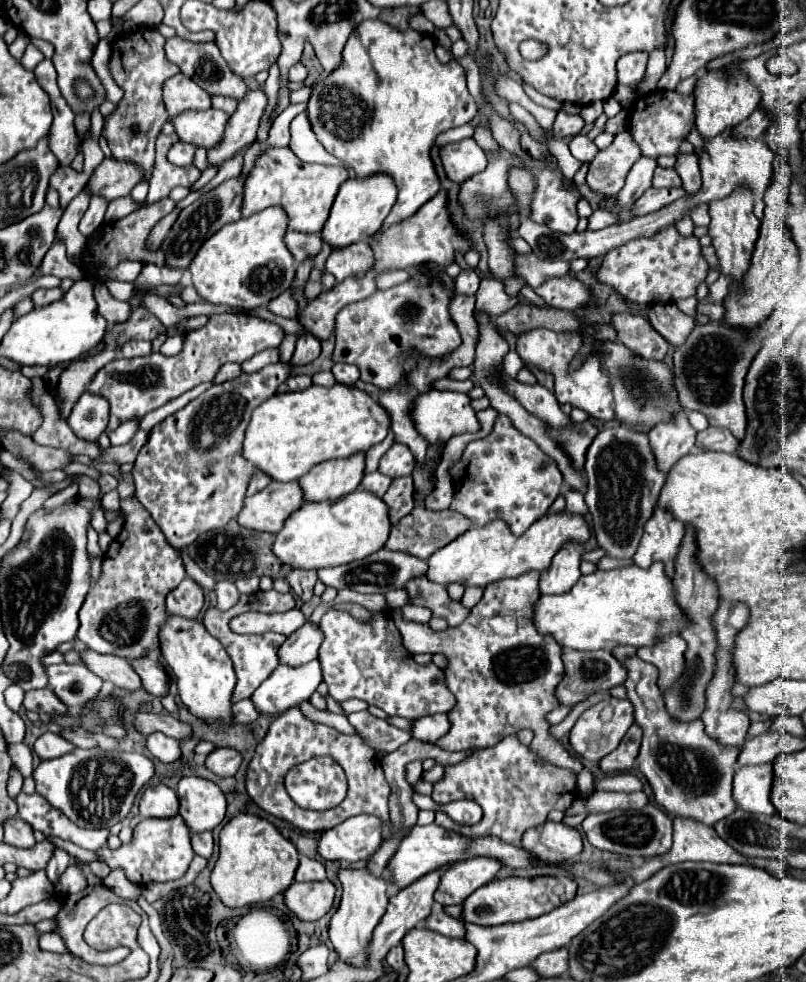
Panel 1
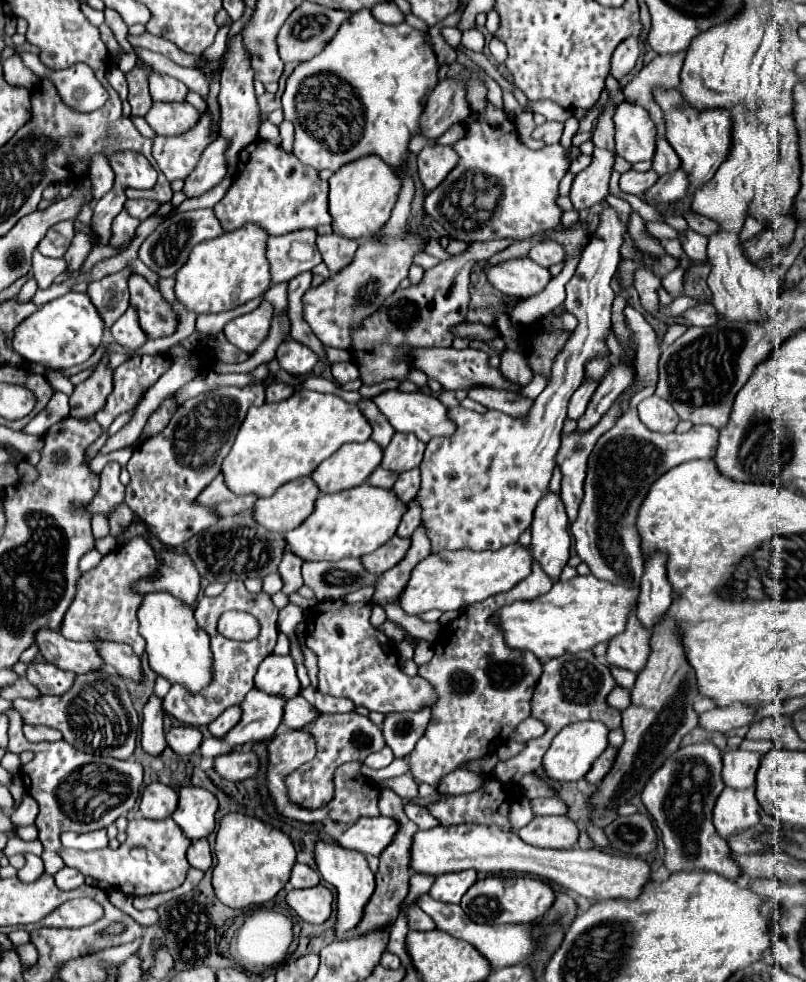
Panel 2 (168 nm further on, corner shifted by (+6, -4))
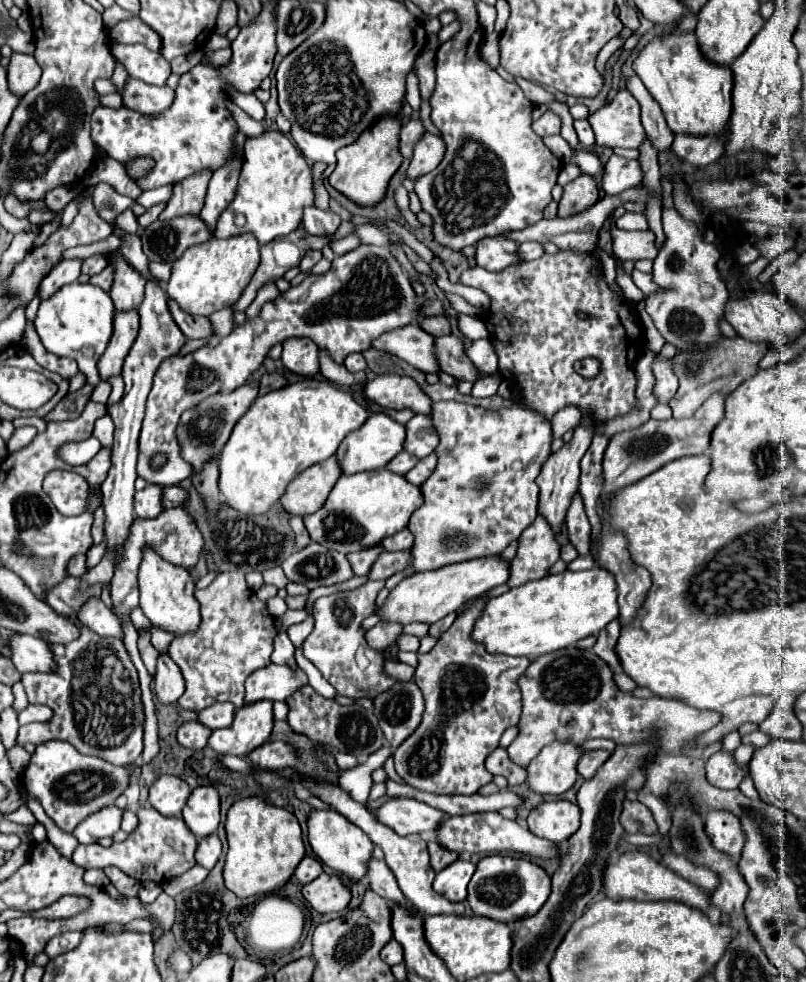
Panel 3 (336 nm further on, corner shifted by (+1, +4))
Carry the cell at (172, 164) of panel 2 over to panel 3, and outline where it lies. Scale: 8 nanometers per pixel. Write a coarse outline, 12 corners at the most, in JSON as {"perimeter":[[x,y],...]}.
{"perimeter":[[274,3],[232,41],[198,63],[172,105],[144,115],[100,105],[92,139],[142,191],[242,163],[230,85],[254,93],[276,55]]}

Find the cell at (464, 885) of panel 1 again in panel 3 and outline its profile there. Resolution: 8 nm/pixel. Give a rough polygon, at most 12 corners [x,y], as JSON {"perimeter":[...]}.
{"perimeter":[[458,859],[436,873],[434,889],[452,903],[466,901],[474,863]]}

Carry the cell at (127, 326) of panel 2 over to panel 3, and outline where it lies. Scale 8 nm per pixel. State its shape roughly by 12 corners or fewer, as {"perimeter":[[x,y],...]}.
{"perimeter":[[114,251],[114,285],[116,311],[140,307],[146,279]]}

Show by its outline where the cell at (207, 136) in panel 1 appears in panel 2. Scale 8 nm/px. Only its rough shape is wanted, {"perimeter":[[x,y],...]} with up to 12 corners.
{"perimeter":[[153,103],[145,121],[157,135],[183,135],[201,113],[189,103]]}

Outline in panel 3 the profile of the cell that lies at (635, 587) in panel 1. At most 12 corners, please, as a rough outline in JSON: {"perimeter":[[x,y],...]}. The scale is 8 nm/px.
{"perimeter":[[562,571],[490,597],[472,641],[536,659],[618,615],[614,575]]}

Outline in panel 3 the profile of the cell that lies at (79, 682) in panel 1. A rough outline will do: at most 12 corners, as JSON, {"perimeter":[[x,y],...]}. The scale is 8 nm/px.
{"perimeter":[[12,633],[6,645],[20,673],[54,667],[40,637]]}

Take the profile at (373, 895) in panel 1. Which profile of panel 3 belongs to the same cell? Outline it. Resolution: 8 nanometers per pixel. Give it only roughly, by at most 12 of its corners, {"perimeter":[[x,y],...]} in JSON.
{"perimeter":[[338,811],[308,815],[316,857],[364,879],[372,841]]}

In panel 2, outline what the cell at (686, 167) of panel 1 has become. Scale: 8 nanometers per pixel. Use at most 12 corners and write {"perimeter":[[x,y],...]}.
{"perimeter":[[657,139],[653,169],[659,175],[675,173],[681,161],[669,141]]}

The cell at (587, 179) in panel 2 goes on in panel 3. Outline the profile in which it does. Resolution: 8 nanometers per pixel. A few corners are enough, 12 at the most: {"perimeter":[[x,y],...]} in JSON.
{"perimeter":[[590,175],[564,185],[558,217],[572,217],[598,201]]}

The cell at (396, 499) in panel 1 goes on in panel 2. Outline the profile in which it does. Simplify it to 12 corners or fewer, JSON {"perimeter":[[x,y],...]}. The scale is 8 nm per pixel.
{"perimeter":[[419,469],[399,475],[393,493],[403,503],[417,495]]}

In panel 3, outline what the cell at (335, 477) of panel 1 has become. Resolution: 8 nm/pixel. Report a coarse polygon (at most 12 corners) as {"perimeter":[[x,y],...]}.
{"perimeter":[[370,415],[336,455],[344,473],[382,469],[402,449],[406,427]]}

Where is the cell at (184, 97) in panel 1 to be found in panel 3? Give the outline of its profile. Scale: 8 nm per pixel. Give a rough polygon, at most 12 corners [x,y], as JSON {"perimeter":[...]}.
{"perimeter":[[112,43],[130,77],[166,85],[170,63],[144,45]]}

